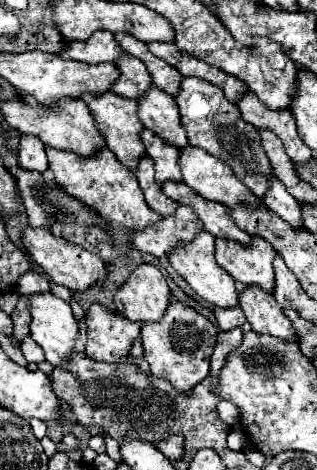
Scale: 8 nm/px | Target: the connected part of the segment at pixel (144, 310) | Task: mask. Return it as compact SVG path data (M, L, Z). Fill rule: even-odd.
M143 263L117 291L115 295L117 313L119 301L123 305L121 315L127 317L129 321L155 323L163 319L165 309L171 303L171 291L163 273L155 265Z

